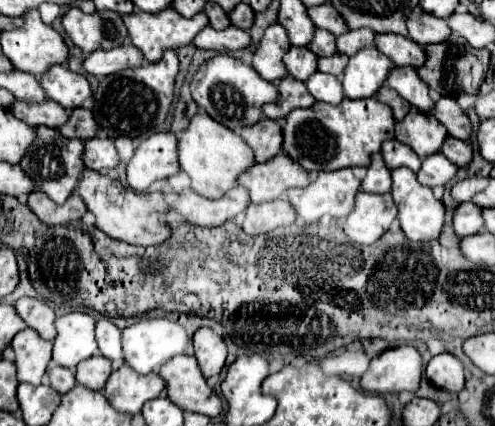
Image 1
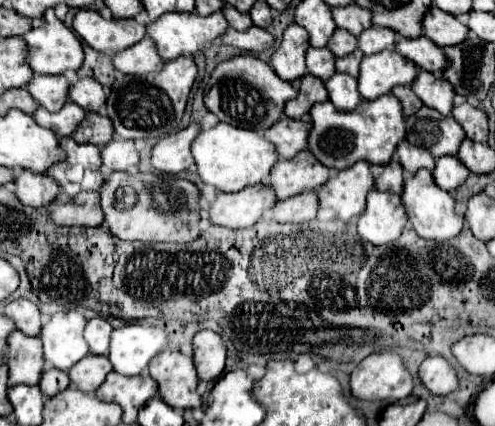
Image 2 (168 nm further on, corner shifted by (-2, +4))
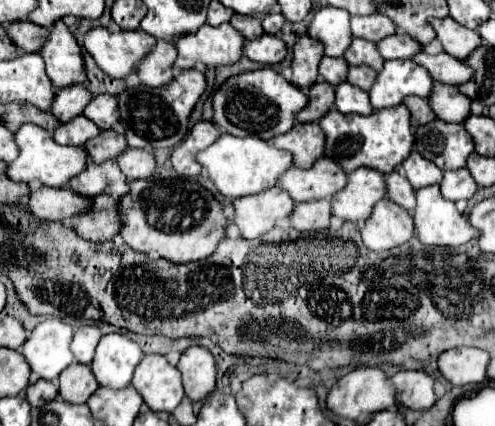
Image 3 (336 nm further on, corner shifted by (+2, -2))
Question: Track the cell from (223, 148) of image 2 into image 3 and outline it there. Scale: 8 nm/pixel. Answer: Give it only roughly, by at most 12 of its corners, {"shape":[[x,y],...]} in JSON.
{"shape":[[222,134],[198,154],[220,194],[272,188],[290,152]]}

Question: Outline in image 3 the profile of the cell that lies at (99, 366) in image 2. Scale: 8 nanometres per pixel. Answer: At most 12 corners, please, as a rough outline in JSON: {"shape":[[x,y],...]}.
{"shape":[[74,362],[60,376],[58,396],[86,404],[98,388],[90,366]]}

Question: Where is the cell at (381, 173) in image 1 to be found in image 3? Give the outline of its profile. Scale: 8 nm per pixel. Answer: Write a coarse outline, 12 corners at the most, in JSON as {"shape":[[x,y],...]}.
{"shape":[[400,172],[386,178],[390,200],[414,210],[414,188]]}

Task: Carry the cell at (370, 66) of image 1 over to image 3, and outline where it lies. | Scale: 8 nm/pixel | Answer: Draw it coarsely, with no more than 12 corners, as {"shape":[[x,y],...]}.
{"shape":[[386,60],[372,86],[376,110],[428,98],[434,80],[414,60]]}

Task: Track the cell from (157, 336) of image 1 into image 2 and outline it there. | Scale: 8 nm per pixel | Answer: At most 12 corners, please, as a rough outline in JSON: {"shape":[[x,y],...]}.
{"shape":[[124,324],[108,360],[124,376],[142,374],[168,346],[160,326]]}

